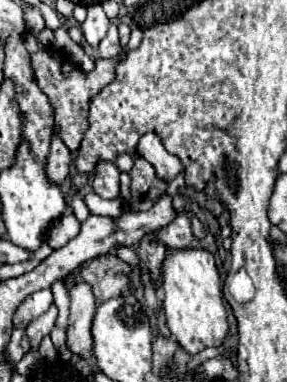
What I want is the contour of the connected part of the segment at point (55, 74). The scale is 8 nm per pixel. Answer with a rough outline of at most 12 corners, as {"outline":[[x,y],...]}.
{"outline":[[53,48],[31,54],[35,80],[55,110],[71,154],[89,100],[115,78],[115,58],[81,72]]}

